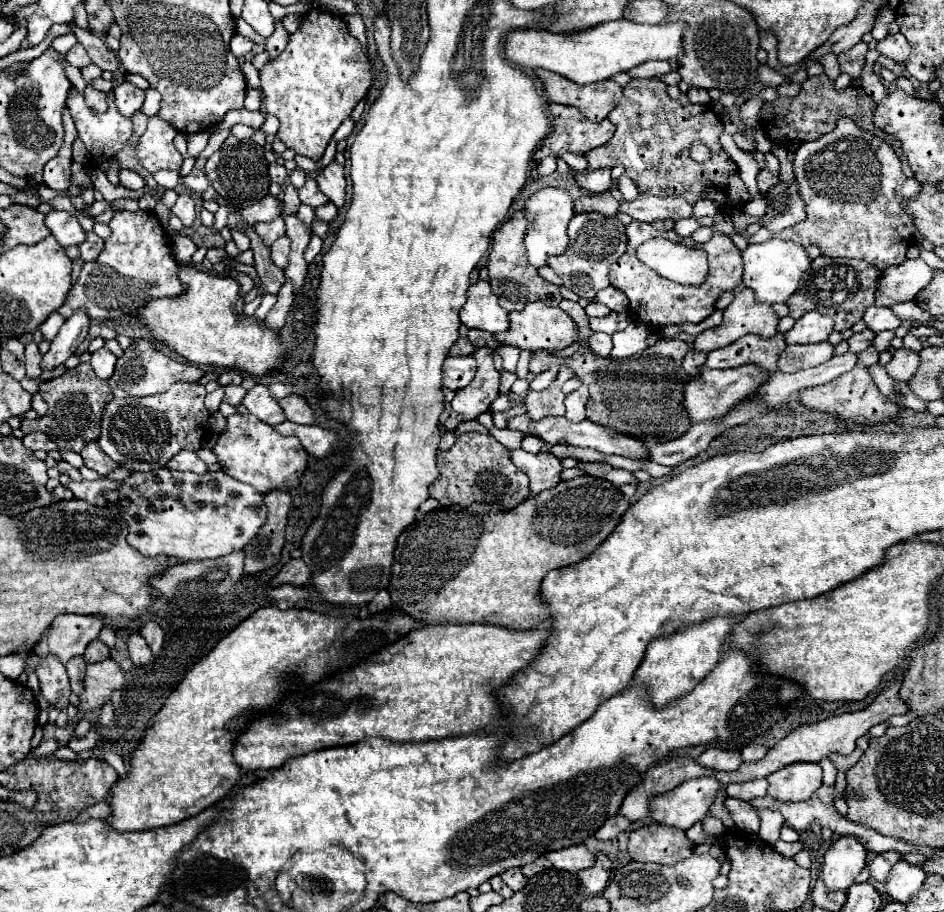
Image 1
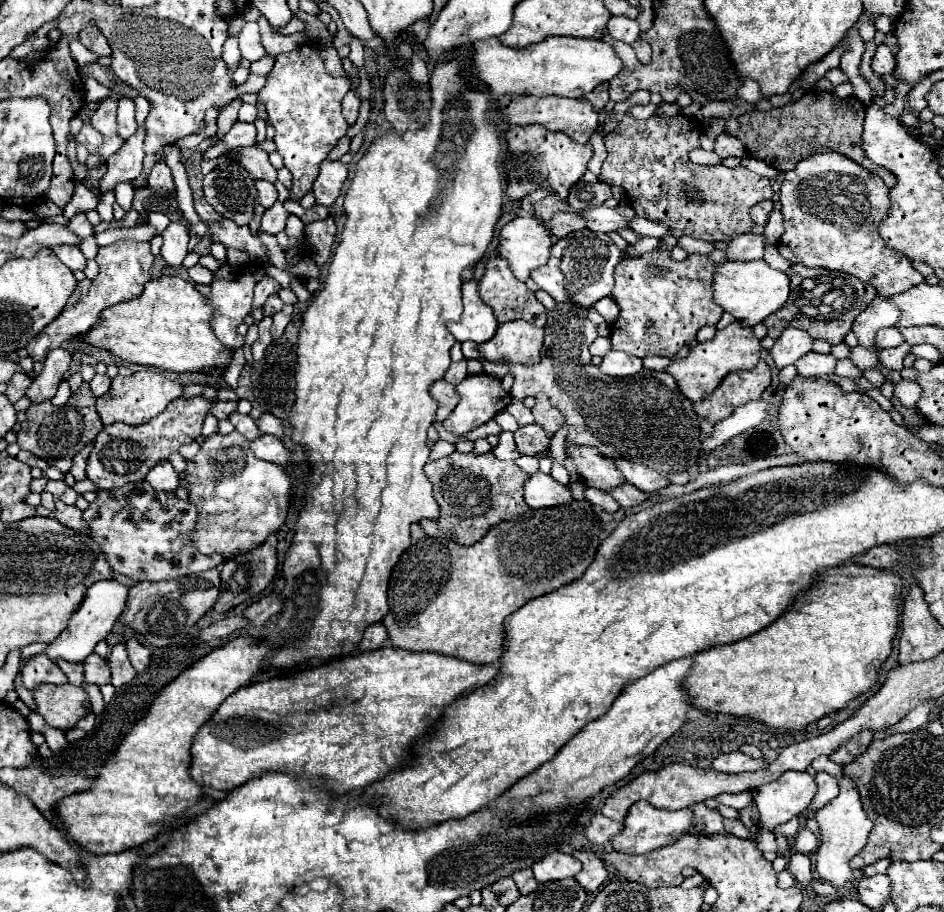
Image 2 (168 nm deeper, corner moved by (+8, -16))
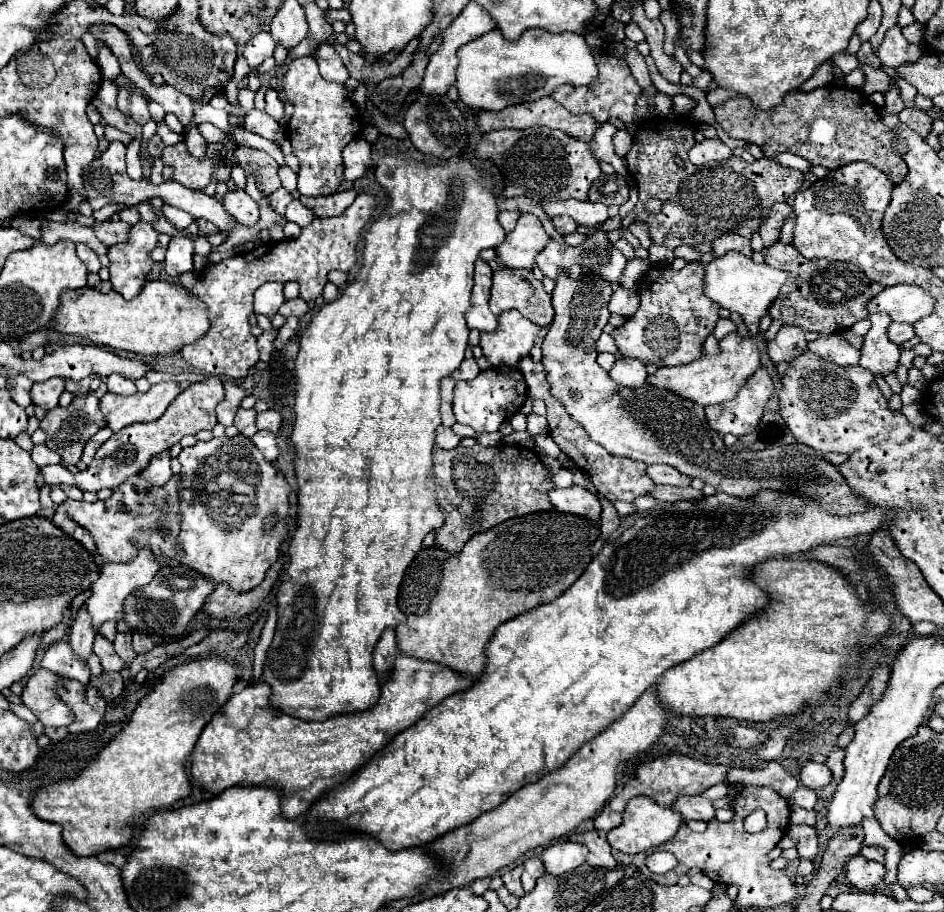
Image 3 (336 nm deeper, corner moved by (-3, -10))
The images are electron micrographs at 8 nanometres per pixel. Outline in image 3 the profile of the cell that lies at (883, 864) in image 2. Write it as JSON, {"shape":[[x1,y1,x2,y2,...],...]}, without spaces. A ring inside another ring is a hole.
{"shape":[[863,846,863,848,861,848,861,854,863,854,863,858,867,858,867,860,875,860,875,862,885,864,885,850,879,848,879,846]]}

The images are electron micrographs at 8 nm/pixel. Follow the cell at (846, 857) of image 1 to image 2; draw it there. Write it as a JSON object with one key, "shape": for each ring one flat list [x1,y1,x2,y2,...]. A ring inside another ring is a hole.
{"shape":[[842,772,840,778,838,778,838,786,840,786,840,794,814,814,816,822,820,824,820,836,818,836,820,846,818,846,818,852,816,852,816,856,818,856,816,858,816,868,818,868,820,878,824,882,836,886,836,888,838,886,848,886,850,882,854,882,850,860,860,848,864,848,864,844,868,840,868,834,872,830,872,820,866,816,866,812,862,808,860,794,856,790,856,782]]}

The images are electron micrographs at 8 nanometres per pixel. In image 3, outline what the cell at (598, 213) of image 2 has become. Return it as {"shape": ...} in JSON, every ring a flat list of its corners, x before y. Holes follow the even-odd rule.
{"shape":[[557,200,557,202,545,202,543,210,553,218,559,214,567,214,571,216,577,224,593,228,603,224,609,216,607,216,607,206,603,206,601,202,581,202,581,200]]}

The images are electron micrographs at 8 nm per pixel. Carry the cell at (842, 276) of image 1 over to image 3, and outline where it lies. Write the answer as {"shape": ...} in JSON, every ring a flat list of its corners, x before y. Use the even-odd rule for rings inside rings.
{"shape":[[775,242,773,246,769,246,765,250,765,262,773,268,781,268,789,272,789,280,787,284,781,288,779,298,771,304,771,320,779,320,781,324,793,324,793,326,803,326,805,330,815,330,815,332,823,332,823,334,835,334,835,332,843,332,849,330,855,322,863,320,869,316,867,312,867,302,871,298,875,298,883,286,879,282,871,282,855,264,847,264,847,262,837,262,837,260,809,260,803,258,791,244,783,244,783,242]]}

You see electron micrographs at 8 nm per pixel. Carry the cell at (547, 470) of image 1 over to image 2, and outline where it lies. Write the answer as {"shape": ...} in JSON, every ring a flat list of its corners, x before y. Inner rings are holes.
{"shape":[[534,474,524,484,524,498,530,508,552,508,574,502,570,490,548,474]]}

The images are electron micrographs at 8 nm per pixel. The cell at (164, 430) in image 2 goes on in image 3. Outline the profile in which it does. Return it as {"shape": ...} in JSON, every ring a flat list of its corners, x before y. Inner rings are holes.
{"shape":[[209,376,205,382,191,384,187,390,183,390,167,408,167,412,149,424,131,424,119,432,115,432,95,454,93,462,79,474,75,474,75,482,79,490,97,492,101,488,115,488,123,484,127,478,139,474,147,468,151,458,155,454,161,454,169,450,173,444,177,444,187,434,197,434,201,430,213,430,217,424,215,408,219,402,223,402,225,390,219,376]]}

